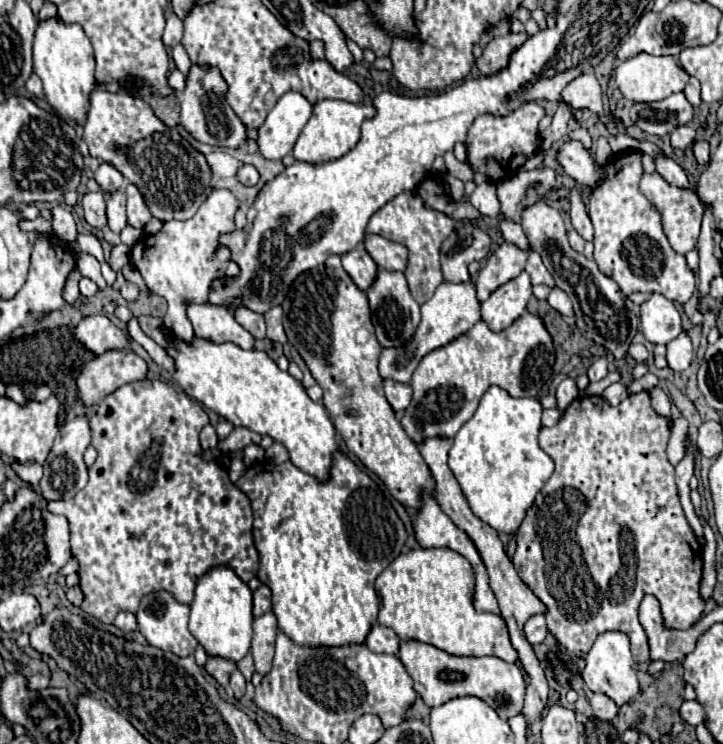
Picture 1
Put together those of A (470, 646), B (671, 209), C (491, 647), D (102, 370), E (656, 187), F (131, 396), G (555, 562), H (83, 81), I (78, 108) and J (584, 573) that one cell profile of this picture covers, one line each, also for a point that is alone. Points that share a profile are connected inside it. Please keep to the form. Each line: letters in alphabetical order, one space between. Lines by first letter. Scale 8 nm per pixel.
A C
B E
D
F
G J
H I

